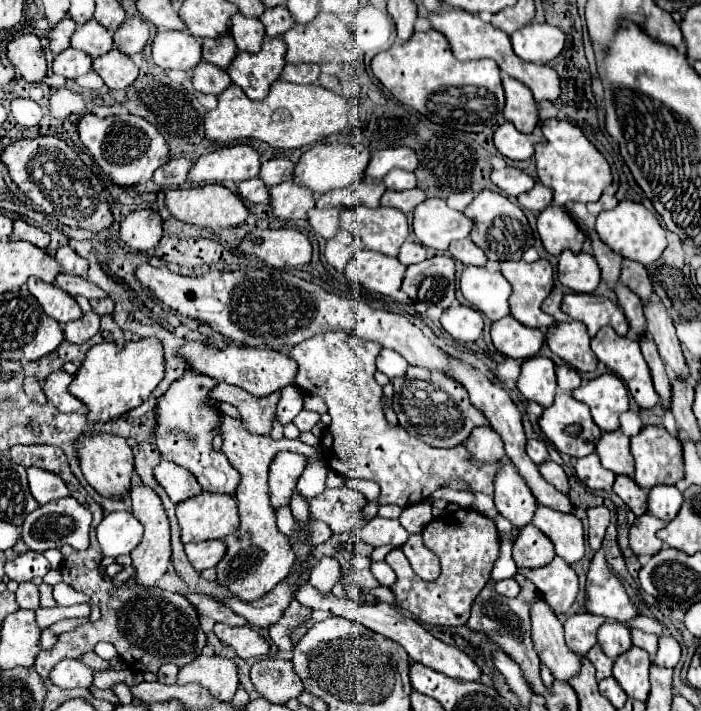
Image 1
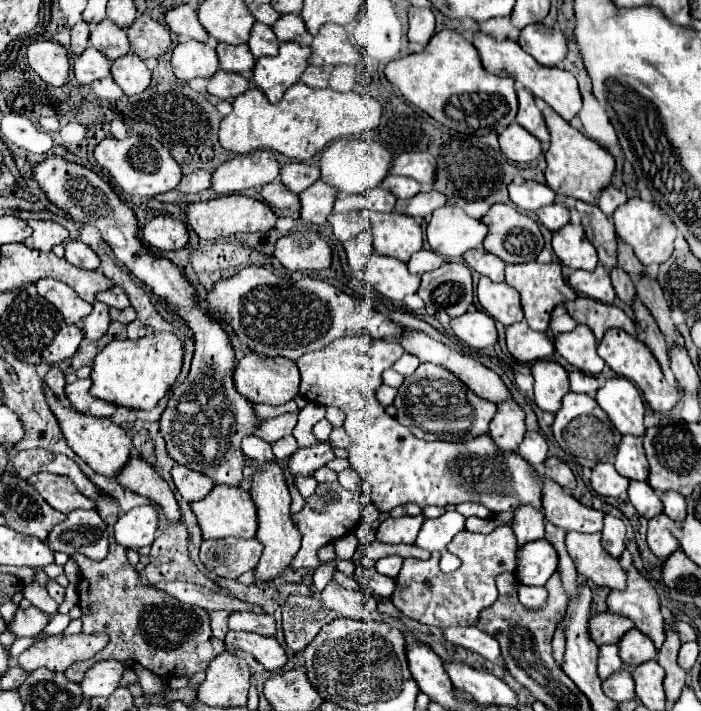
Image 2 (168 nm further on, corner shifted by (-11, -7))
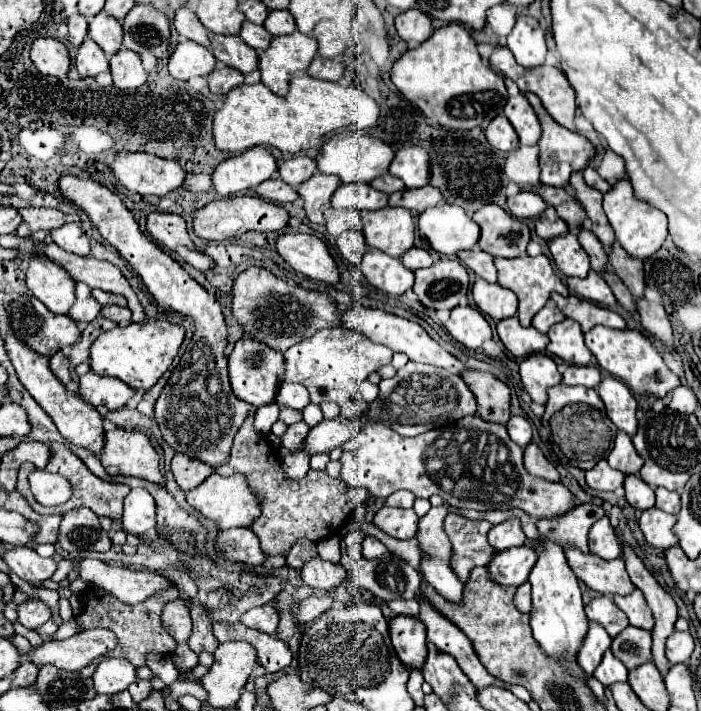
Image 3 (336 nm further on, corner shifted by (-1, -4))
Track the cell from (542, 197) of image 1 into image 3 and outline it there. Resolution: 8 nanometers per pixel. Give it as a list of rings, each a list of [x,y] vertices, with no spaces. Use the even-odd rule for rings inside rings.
[[[550,206],[536,218],[536,234],[546,242],[550,242],[556,236],[564,236],[566,232],[568,232],[566,222]]]

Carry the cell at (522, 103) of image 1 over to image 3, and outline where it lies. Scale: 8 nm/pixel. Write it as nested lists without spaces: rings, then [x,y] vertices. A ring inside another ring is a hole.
[[[516,94],[508,98],[504,106],[504,116],[514,126],[520,140],[519,146],[536,146],[539,154],[538,141],[541,137],[541,126],[524,94]]]

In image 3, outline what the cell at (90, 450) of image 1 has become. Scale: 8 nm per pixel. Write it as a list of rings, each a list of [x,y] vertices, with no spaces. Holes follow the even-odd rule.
[[[8,328],[6,340],[4,340],[4,346],[6,346],[8,358],[12,360],[12,364],[14,364],[14,368],[16,368],[16,374],[18,374],[20,382],[22,382],[24,388],[32,394],[32,398],[46,410],[46,414],[54,420],[54,424],[58,426],[60,434],[62,434],[68,442],[72,442],[72,444],[76,444],[76,446],[82,446],[82,448],[88,448],[88,450],[94,452],[94,454],[100,454],[100,450],[102,450],[102,446],[104,446],[104,426],[102,426],[102,416],[100,416],[100,412],[98,412],[92,404],[84,404],[82,398],[80,398],[76,392],[70,392],[70,390],[52,374],[52,370],[50,370],[50,358],[48,358],[48,356],[38,356],[38,352],[34,352],[32,348],[26,348],[26,344],[22,344],[22,340],[18,340],[18,338],[14,336],[14,332],[10,332],[10,328]]]

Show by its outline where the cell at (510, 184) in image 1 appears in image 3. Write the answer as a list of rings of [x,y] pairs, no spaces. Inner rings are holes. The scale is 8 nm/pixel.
[[[520,192],[512,198],[508,198],[508,210],[516,216],[516,218],[536,218],[542,210],[546,210],[546,202],[536,196],[534,192]]]

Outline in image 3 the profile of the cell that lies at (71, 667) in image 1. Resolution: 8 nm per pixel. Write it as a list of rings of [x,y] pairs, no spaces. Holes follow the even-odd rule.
[[[108,658],[104,660],[92,680],[94,680],[94,688],[98,694],[118,694],[124,692],[134,680],[136,680],[136,668],[122,660],[122,658]]]

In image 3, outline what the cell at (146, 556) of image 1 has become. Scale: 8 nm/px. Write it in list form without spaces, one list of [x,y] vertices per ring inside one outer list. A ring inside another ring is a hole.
[[[114,428],[104,434],[104,448],[100,462],[110,476],[140,476],[150,482],[162,484],[160,462],[154,446],[144,432]]]

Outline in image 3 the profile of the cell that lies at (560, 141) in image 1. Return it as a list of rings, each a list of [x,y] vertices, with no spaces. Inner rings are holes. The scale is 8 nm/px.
[[[526,92],[524,96],[532,104],[538,120],[542,124],[542,138],[538,142],[538,146],[540,146],[540,170],[542,170],[540,182],[542,184],[550,184],[550,186],[562,186],[562,188],[566,188],[570,174],[576,172],[576,170],[584,170],[588,166],[590,158],[594,156],[594,146],[584,136],[580,136],[578,132],[572,132],[572,130],[560,126],[558,122],[554,122],[554,118],[544,110],[544,106],[538,100],[536,94]]]

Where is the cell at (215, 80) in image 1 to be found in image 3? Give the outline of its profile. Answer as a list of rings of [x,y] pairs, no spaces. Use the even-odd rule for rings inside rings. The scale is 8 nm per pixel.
[[[218,66],[208,76],[208,86],[214,94],[228,94],[232,88],[244,84],[244,74],[230,68],[230,66]]]

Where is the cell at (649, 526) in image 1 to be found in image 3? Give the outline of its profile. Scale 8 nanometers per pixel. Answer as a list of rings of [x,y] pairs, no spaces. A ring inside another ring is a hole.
[[[658,508],[644,510],[640,516],[640,528],[646,536],[646,542],[660,550],[666,550],[666,548],[678,544],[678,536],[674,536],[674,532],[672,532],[674,524],[676,524],[676,516],[662,512]]]

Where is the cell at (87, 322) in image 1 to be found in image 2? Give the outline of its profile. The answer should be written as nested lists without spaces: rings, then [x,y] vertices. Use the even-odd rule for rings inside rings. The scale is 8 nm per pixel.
[[[94,303],[92,313],[84,317],[80,323],[82,333],[88,341],[98,341],[106,333],[108,325],[110,325],[110,317],[108,317],[108,307],[104,303]]]

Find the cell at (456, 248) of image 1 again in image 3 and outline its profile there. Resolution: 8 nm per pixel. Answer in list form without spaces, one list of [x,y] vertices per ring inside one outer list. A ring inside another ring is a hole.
[[[472,248],[472,250],[462,250],[458,252],[458,258],[464,262],[464,266],[468,266],[476,276],[484,278],[486,282],[496,282],[496,266],[494,266],[494,258],[486,252],[482,252],[480,248]]]

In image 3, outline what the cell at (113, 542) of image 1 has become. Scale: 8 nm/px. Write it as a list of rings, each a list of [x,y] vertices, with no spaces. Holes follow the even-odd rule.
[[[132,488],[124,498],[122,526],[130,534],[146,534],[156,526],[156,504],[146,488]]]

